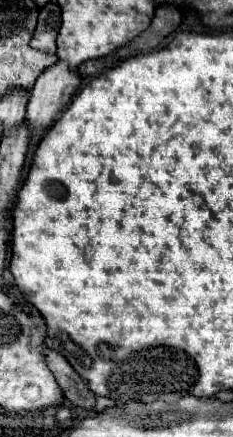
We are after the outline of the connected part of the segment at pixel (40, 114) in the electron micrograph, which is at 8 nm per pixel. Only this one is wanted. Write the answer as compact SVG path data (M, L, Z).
M56 61L48 67L34 83L30 91L30 103L26 109L26 119L32 129L46 129L54 117L68 105L74 91L78 89L82 77L78 71L68 67L64 61Z

